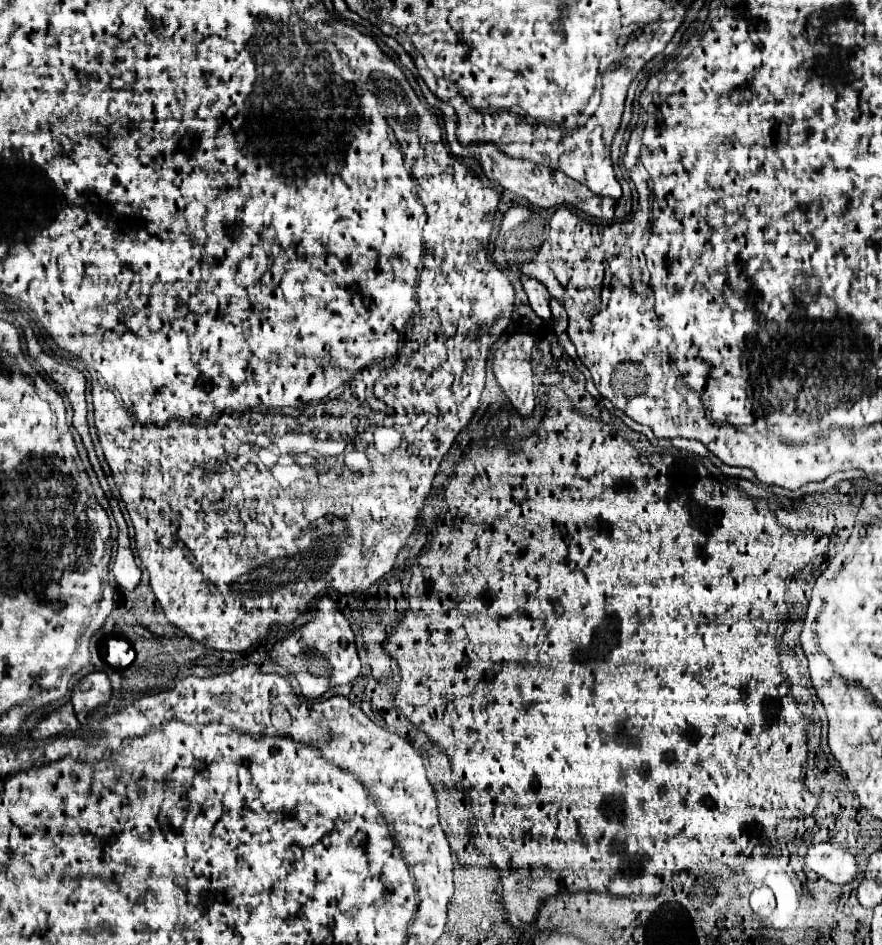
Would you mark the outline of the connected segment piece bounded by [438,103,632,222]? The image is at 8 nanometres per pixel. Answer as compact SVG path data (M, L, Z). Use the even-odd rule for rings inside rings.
M440 103L438 105L440 113L444 115L444 123L446 123L446 141L452 149L454 155L464 157L464 153L474 153L472 157L478 159L482 163L482 169L486 173L486 177L494 183L498 183L502 189L516 193L524 199L528 199L532 205L542 207L542 209L552 209L558 205L572 205L596 219L604 219L604 221L612 222L612 219L622 219L632 212L632 194L628 183L622 185L622 199L618 201L618 205L612 199L606 197L598 197L594 195L588 187L584 187L582 183L566 177L562 171L558 169L550 169L544 165L536 165L532 161L524 161L524 159L514 159L508 157L504 151L500 151L494 143L470 143L470 145L462 145L456 137L456 127L458 127L458 117L454 113L454 109L448 103Z

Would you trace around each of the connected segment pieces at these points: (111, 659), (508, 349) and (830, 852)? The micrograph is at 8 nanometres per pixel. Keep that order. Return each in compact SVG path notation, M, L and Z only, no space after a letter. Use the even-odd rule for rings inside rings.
M106 637L102 643L102 655L104 661L114 669L126 669L136 657L134 647L122 637Z
M525 331L519 335L521 339L508 339L504 341L500 347L494 349L494 375L500 383L500 387L504 389L506 397L512 401L514 409L520 415L530 415L534 411L534 389L532 389L532 350L537 344L538 336L536 334L526 333Z
M816 843L804 855L806 865L832 883L850 883L858 877L854 855L832 843Z

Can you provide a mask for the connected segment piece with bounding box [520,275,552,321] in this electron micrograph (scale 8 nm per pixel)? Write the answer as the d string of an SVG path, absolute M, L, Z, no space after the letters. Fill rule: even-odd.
M522 275L520 281L522 281L522 287L524 287L524 291L526 291L528 299L530 299L530 305L534 309L534 313L540 319L550 321L552 319L552 313L550 313L550 305L548 305L550 303L548 289L538 279L532 279L532 277L526 277L526 275Z

